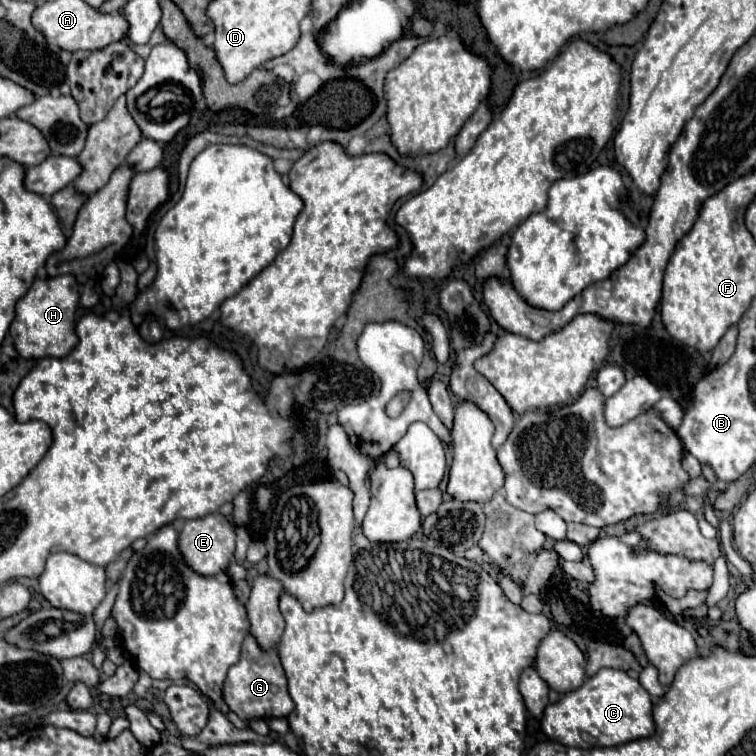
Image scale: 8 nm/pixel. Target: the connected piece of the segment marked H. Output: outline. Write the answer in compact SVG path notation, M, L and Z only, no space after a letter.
M55 276L47 280L35 280L29 292L15 306L15 320L9 326L9 334L15 340L15 348L21 358L65 358L77 346L75 334L75 310L79 304L77 280L73 276Z

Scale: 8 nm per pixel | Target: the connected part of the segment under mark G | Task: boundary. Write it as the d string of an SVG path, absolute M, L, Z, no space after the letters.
M247 636L241 650L241 660L229 668L229 674L223 684L223 700L229 710L239 718L255 720L255 718L287 718L293 710L293 700L287 692L287 678L283 666L279 662L277 650L261 650L253 636Z

